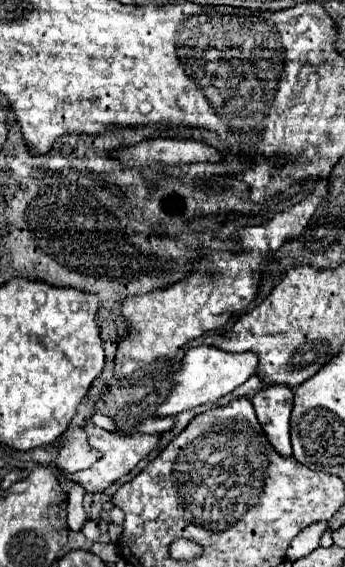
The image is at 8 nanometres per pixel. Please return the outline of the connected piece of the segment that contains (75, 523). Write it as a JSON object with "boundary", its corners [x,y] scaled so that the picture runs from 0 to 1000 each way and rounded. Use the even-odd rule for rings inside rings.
{"boundary":[[[212,857],[200,864],[200,907],[194,907],[194,924],[206,935],[235,935],[235,928],[246,924],[252,917],[252,903],[241,896],[241,871],[246,864],[235,857]]]}

